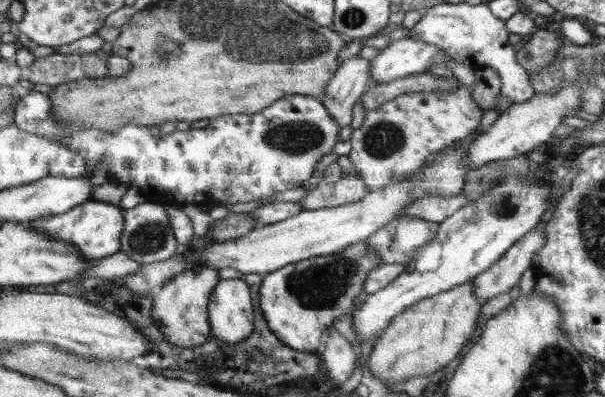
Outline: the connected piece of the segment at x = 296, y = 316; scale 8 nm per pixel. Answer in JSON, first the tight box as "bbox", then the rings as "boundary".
{"bbox":[258,241,381,353],"boundary":[[[360,241],[333,255],[310,257],[267,273],[258,286],[261,310],[270,331],[284,344],[300,351],[315,353],[320,335],[342,316],[356,309],[366,276],[381,259]]]}

